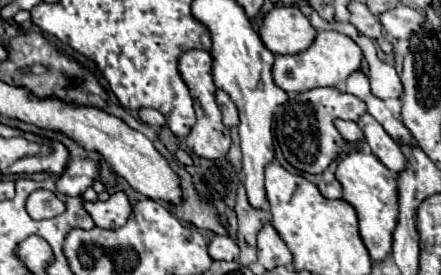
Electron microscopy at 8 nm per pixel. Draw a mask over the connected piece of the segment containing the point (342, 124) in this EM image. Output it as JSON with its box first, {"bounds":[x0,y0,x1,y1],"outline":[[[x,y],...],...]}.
{"bounds":[337,119,363,143],"outline":[[[337,119],[337,131],[341,133],[341,137],[343,137],[347,143],[361,143],[361,139],[363,139],[363,133],[361,133],[361,129],[357,127],[355,121]]]}

